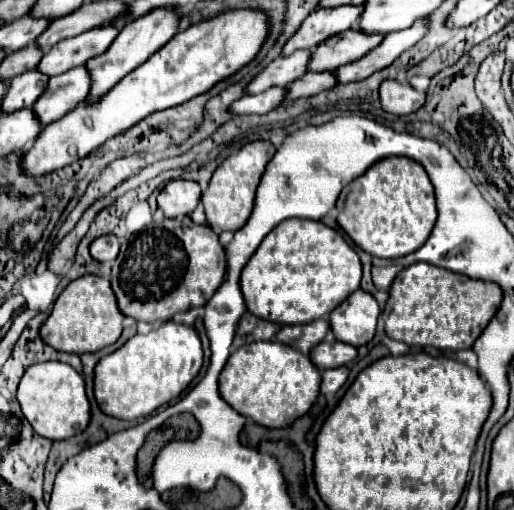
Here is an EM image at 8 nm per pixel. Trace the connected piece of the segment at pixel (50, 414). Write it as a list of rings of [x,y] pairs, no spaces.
[[[41,362],[29,366],[19,382],[17,400],[33,430],[49,440],[65,440],[83,432],[91,418],[85,382],[79,372],[63,362]]]

